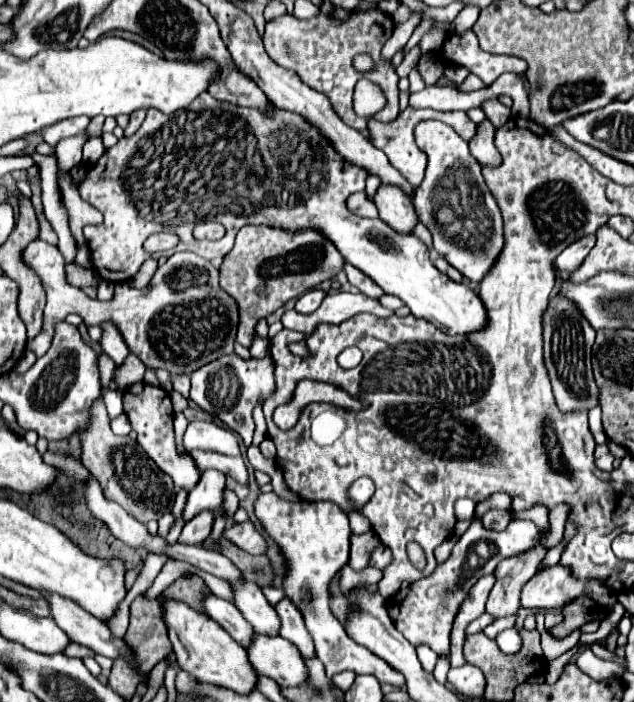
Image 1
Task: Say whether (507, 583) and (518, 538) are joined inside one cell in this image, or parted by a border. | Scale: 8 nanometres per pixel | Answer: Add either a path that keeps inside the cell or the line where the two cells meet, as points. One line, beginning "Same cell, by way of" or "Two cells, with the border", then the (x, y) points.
Two cells, with the border (495, 572), (500, 562), (515, 557), (516, 554), (524, 553), (534, 546), (544, 545), (545, 549), (547, 549)

